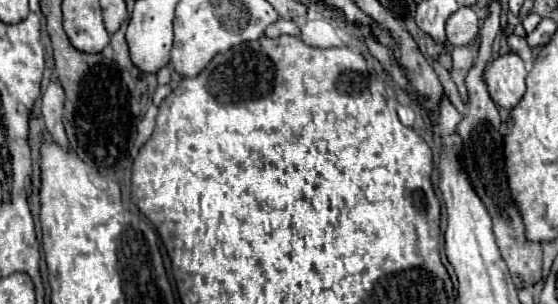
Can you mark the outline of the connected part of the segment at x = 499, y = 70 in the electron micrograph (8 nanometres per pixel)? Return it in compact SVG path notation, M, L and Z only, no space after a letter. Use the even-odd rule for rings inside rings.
M506 53L494 59L484 71L484 81L492 101L506 111L514 109L526 91L524 61L516 53Z

